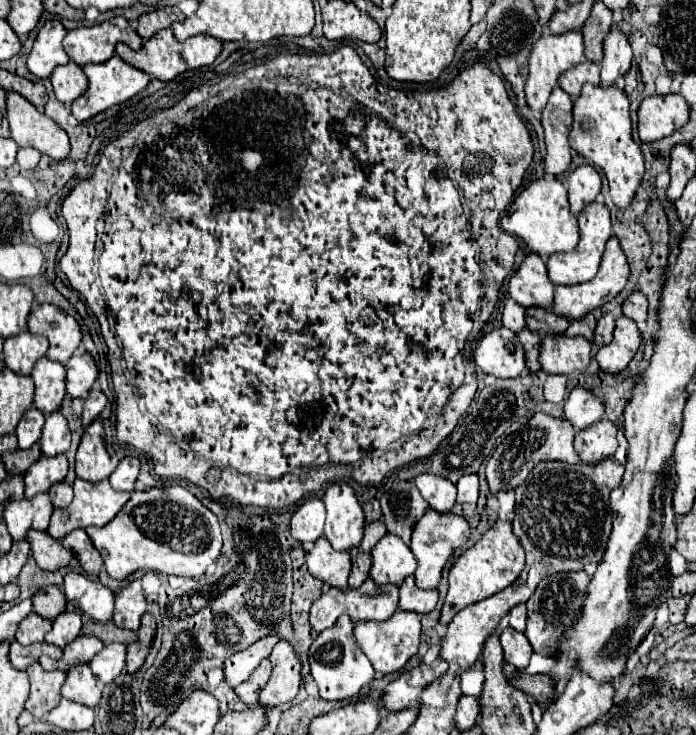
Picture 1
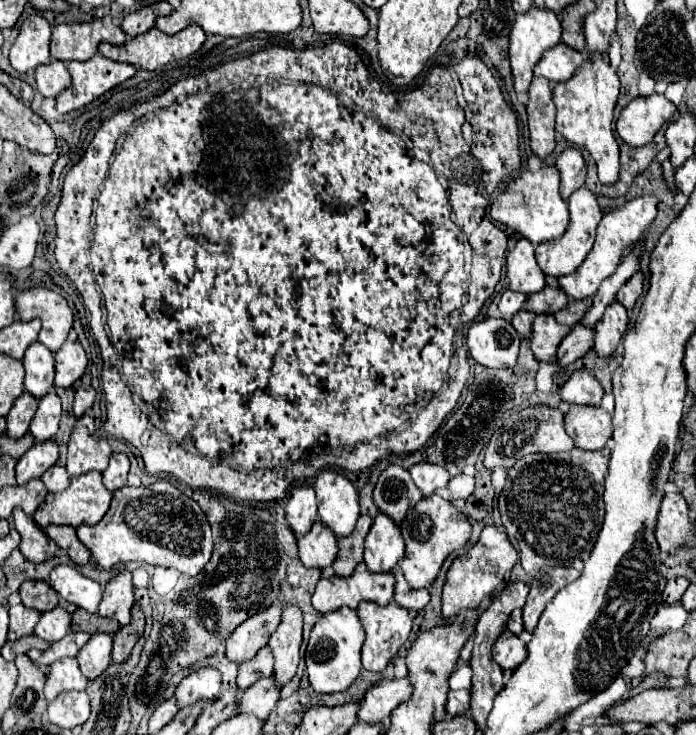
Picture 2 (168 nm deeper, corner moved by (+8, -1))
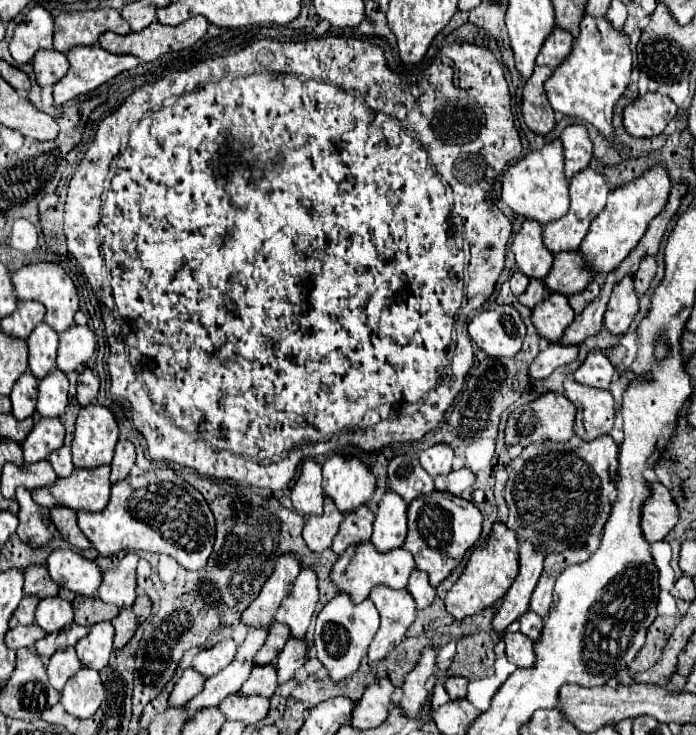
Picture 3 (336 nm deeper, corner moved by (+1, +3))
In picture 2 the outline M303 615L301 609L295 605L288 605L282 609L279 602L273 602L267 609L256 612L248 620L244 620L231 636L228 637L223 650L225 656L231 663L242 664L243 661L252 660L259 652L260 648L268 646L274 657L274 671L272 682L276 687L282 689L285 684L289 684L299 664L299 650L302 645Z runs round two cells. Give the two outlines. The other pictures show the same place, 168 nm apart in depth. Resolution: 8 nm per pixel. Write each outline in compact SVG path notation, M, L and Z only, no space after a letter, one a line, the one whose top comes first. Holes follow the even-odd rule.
M273 602L267 609L244 620L243 624L231 633L223 647L226 658L236 665L252 660L256 652L268 644L271 633L279 626L281 615L281 604Z
M288 605L282 609L281 620L275 632L268 640L274 657L274 671L272 682L282 689L289 684L299 664L299 650L302 645L303 615L301 609L295 605Z

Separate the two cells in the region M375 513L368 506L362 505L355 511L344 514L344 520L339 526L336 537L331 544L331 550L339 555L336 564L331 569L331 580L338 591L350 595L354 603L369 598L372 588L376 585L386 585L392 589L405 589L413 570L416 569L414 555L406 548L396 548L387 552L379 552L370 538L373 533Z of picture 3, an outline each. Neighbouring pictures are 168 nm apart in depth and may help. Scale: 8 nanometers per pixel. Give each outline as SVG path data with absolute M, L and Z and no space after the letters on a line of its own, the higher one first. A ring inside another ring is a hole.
M366 505L356 508L355 511L345 513L344 520L342 520L331 544L331 550L340 555L352 544L370 541L374 520L375 513L372 513Z
M372 541L358 542L348 546L339 555L336 564L331 569L331 580L338 591L346 592L354 603L359 603L369 598L372 588L376 585L386 585L392 589L405 589L407 581L415 569L414 555L411 555L406 548L396 548L387 553L379 552Z

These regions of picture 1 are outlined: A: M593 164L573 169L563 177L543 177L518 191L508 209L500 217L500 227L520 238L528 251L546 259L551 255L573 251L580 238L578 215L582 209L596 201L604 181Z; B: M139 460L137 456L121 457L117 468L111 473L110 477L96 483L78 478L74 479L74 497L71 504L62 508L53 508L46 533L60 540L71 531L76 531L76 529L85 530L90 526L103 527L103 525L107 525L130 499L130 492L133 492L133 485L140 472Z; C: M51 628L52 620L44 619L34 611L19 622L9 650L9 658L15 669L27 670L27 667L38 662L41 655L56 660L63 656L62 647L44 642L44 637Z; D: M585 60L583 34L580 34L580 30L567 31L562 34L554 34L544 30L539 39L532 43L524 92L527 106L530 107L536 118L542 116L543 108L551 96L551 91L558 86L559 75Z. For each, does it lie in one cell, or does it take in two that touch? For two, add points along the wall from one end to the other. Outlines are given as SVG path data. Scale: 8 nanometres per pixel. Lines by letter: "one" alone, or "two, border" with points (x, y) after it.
A: two, border (564, 178), (567, 186), (569, 209), (577, 216)
B: two, border (109, 478), (109, 483), (114, 488), (129, 492)
C: two, border (14, 640), (23, 645), (37, 641), (43, 642)
D: one

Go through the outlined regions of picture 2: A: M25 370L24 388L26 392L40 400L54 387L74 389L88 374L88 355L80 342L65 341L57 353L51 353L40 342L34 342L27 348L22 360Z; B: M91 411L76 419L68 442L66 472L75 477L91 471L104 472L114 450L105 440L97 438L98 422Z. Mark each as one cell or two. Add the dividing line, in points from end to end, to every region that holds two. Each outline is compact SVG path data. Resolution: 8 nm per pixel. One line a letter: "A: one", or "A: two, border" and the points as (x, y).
A: two, border (54, 353), (54, 370), (54, 386)
B: one

